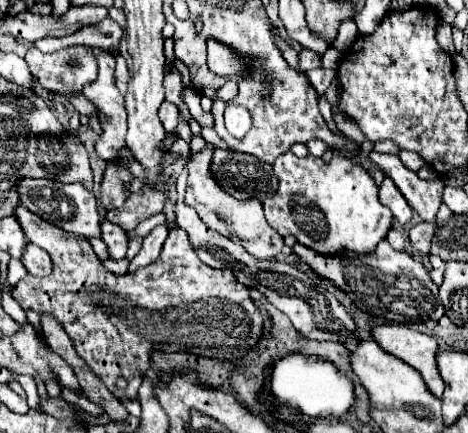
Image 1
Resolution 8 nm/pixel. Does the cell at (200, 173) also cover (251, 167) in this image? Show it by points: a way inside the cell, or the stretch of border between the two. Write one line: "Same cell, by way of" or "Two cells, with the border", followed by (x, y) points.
Two cells, with the border (215, 148), (210, 167), (211, 178), (231, 196), (241, 200), (258, 199), (258, 201), (262, 202)

